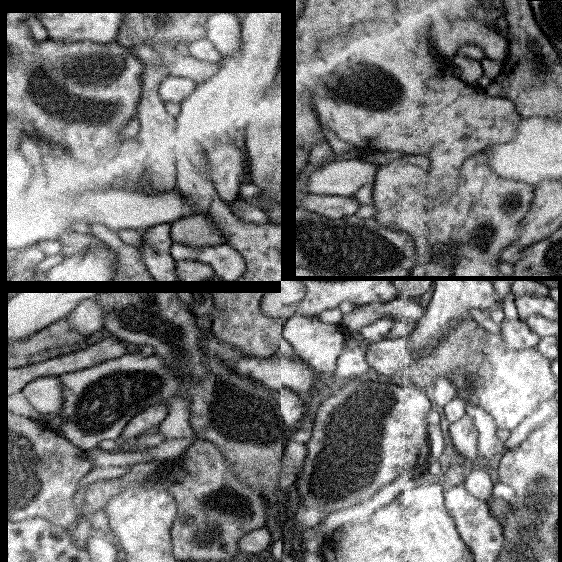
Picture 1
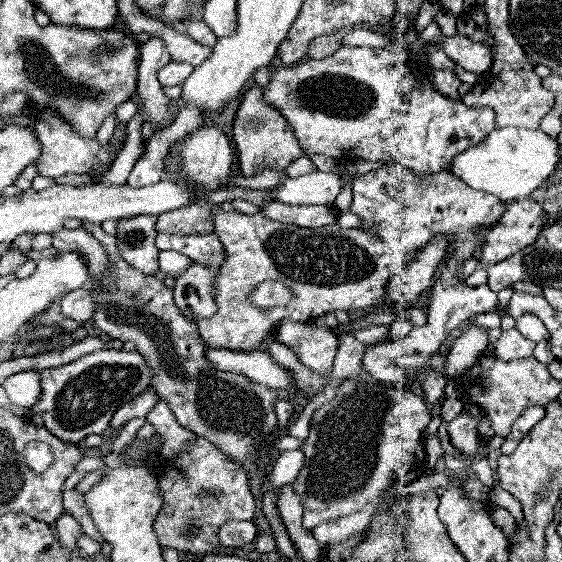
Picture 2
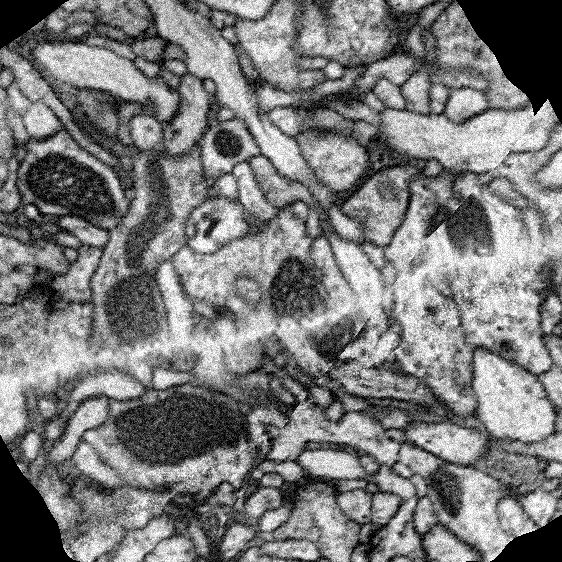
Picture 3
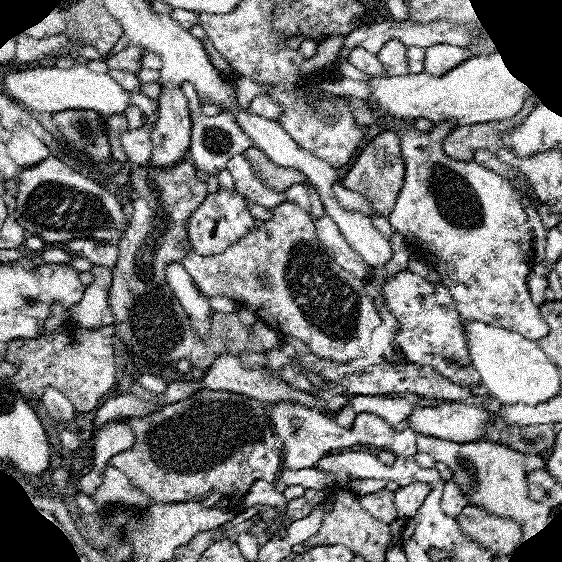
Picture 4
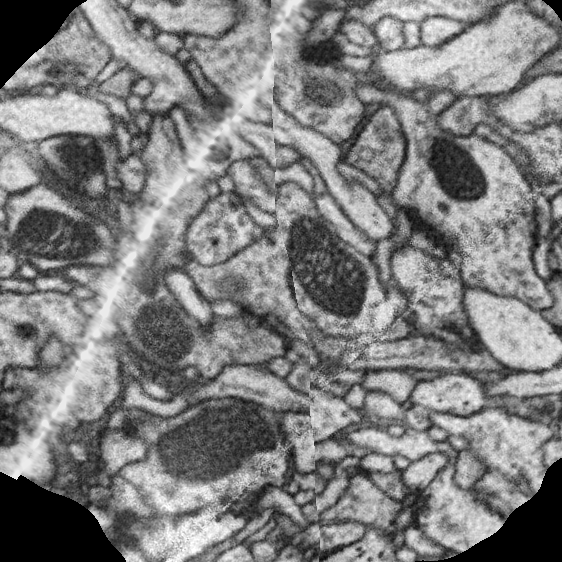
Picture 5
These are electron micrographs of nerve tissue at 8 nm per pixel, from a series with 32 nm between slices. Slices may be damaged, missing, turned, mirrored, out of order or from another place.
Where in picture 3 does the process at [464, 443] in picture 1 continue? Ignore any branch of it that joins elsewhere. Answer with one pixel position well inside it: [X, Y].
[263, 500]

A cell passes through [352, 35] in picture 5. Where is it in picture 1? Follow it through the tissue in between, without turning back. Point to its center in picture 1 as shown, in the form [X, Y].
[174, 89]

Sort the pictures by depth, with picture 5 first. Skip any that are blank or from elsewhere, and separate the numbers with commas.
5, 4, 3, 2, 1

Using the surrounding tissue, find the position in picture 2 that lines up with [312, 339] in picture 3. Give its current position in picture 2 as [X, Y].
[342, 281]

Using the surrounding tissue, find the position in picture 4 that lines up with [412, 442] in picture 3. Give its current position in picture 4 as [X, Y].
[425, 430]

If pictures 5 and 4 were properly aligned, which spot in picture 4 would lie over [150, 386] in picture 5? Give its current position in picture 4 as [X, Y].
[142, 376]

